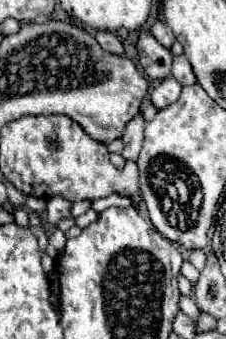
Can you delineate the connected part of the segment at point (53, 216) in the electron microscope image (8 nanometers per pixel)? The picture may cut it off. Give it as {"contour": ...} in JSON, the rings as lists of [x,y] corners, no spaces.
{"contour":[[[52,197],[48,199],[48,207],[46,207],[46,221],[50,225],[58,225],[62,219],[70,217],[70,207],[72,203],[62,199],[62,197]]]}

